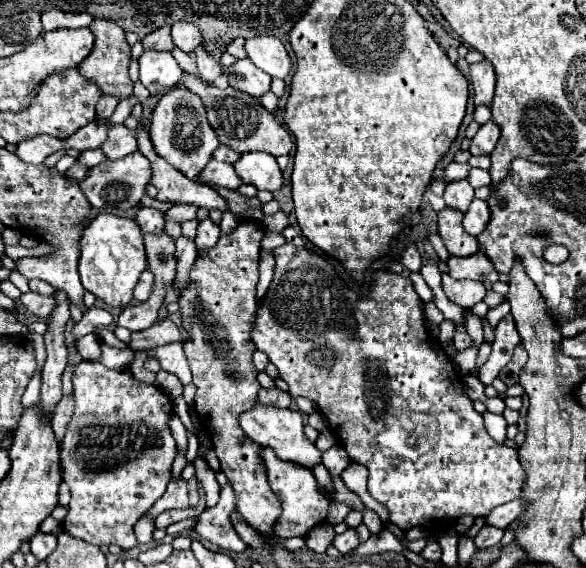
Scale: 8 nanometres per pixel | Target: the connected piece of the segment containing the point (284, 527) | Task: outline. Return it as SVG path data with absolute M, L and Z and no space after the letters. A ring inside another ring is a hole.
M269 447L261 449L261 457L263 457L263 463L267 467L269 485L271 485L273 493L281 499L281 505L283 505L283 515L279 517L279 521L275 525L275 533L279 535L279 539L305 537L315 525L319 525L327 519L327 509L331 503L329 497L325 497L317 489L317 481L315 481L311 469L277 459L277 455L273 455L273 449L269 449Z

